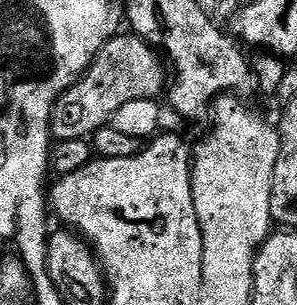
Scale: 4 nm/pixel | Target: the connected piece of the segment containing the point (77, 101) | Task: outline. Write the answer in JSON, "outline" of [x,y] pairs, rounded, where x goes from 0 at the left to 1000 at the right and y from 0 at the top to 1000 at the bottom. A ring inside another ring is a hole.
{"outline":[[[438,105],[418,111],[394,111],[374,128],[360,128],[300,226],[195,321],[192,341],[182,344],[168,374],[172,449],[185,462],[293,456],[343,413],[360,410],[370,384],[407,344],[448,328],[529,325],[532,308],[556,298],[559,246],[552,249],[552,236],[559,239],[559,223],[535,174],[465,115]]]}

